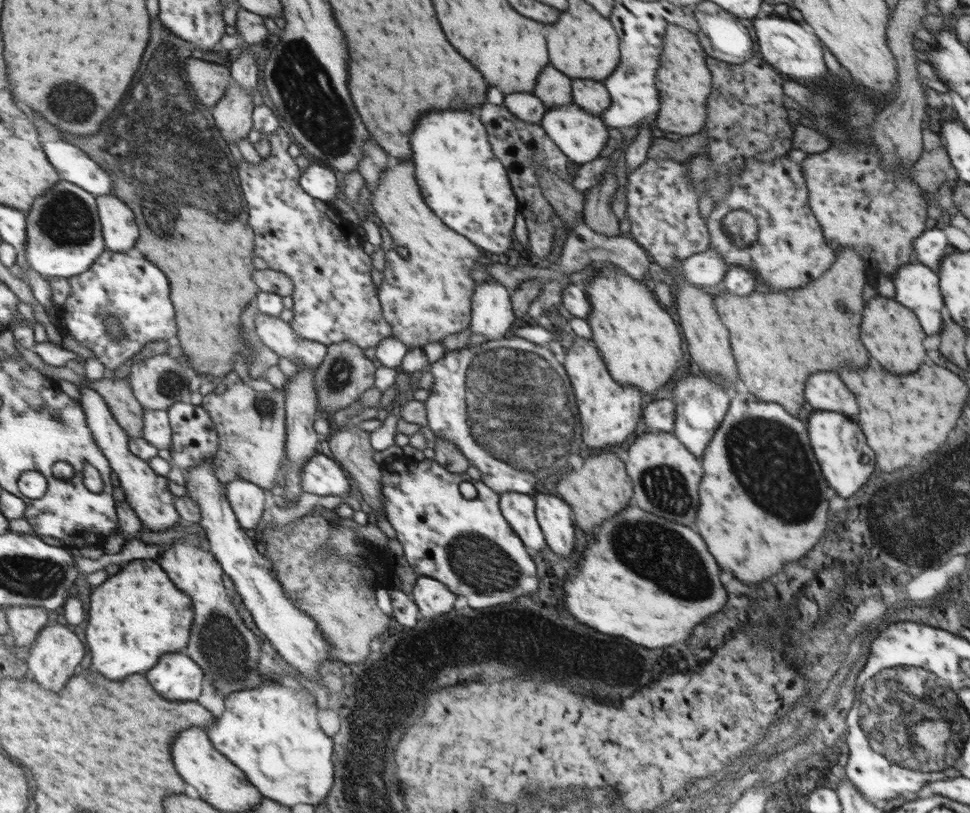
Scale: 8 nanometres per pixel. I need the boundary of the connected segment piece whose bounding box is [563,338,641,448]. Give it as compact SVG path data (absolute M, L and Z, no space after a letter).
M574 338L569 346L564 348L567 376L575 388L575 396L579 396L579 412L583 416L583 442L589 448L601 448L607 444L623 442L633 426L639 422L641 396L635 386L619 386L618 381L611 380L606 365L601 362L593 342L585 338Z

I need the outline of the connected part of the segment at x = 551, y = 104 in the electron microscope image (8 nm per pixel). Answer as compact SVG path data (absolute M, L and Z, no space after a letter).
M547 66L547 72L541 72L532 94L542 100L547 110L573 103L571 84L567 76L557 72L553 66Z

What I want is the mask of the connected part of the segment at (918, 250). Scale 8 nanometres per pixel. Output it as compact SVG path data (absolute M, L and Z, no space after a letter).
M937 227L923 231L917 239L913 240L913 247L918 262L931 268L933 272L937 270L943 256L949 254L951 250L945 233Z

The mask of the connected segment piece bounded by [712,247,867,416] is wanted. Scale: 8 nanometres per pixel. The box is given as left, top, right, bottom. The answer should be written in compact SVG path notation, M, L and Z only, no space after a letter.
M843 247L835 255L829 270L813 280L815 284L807 283L807 288L765 294L753 290L747 296L722 291L712 297L719 320L731 332L728 341L730 346L735 344L731 351L735 352L735 360L739 360L741 382L745 382L745 388L759 400L783 404L791 416L795 416L805 402L803 384L807 374L835 370L845 360L859 368L867 362L867 352L857 338L863 310L863 262L851 247Z

